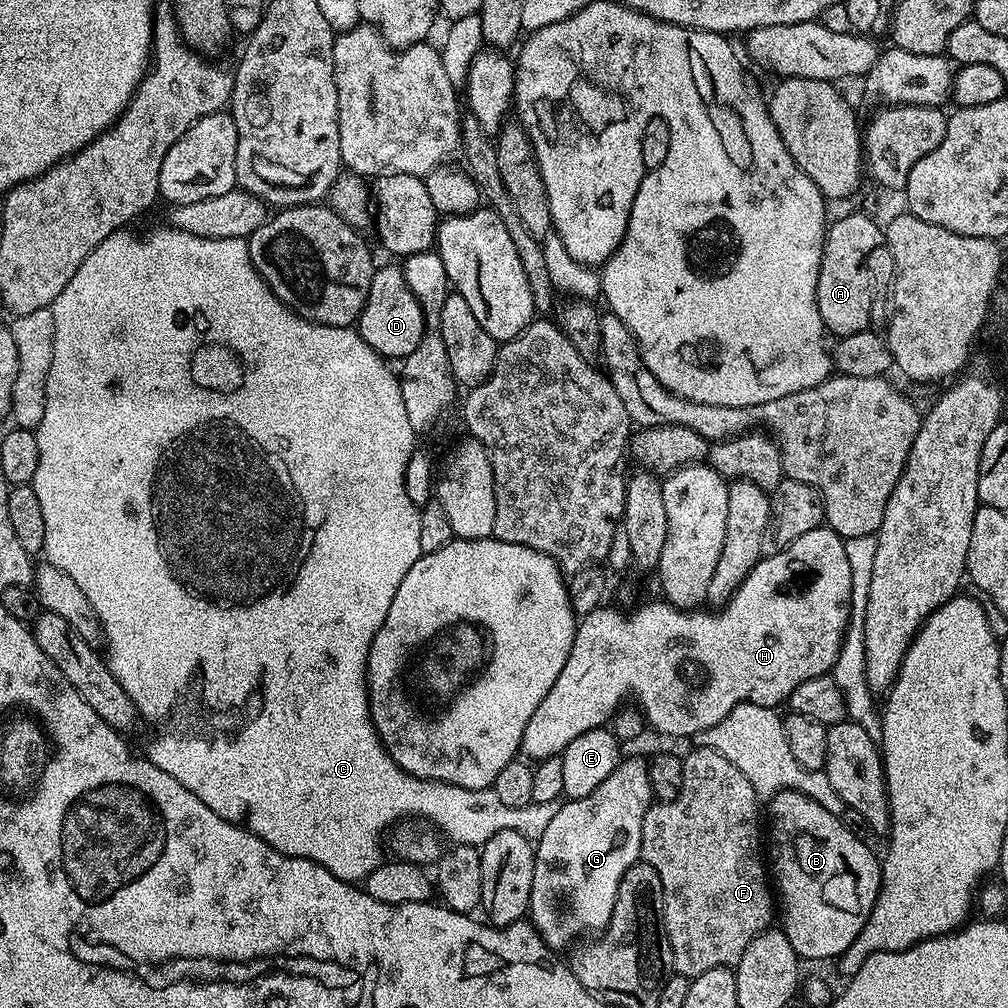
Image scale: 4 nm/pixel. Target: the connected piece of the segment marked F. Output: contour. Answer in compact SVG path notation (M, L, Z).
M697 746L689 756L685 755L683 762L680 793L677 794L673 800L662 800L653 803L652 807L646 810L646 814L642 818L640 855L643 863L654 866L658 878L662 882L664 929L670 942L672 966L675 975L691 978L698 974L706 974L706 970L732 968L740 961L742 954L746 954L746 946L750 946L753 938L755 938L759 932L769 931L771 924L768 923L772 920L772 912L774 916L774 892L770 887L769 877L768 880L764 877L764 868L766 872L765 861L764 864L760 861L760 820L762 824L762 804L757 797L754 786L750 786L750 782L746 782L746 774L742 774L742 770L738 770L738 766L726 762L726 758L722 758L722 754L718 754L712 748L705 748L703 746Z

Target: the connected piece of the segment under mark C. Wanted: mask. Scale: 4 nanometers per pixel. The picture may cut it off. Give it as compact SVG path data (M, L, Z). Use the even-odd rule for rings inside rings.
M165 226L165 228L160 228L160 229L158 229L158 230L157 230L157 232L152 232L152 233L150 233L150 234L149 234L149 236L144 236L144 237L142 237L142 238L141 238L141 240L139 240L139 238L138 238L138 237L136 237L136 236L131 236L131 234L130 234L130 233L128 233L128 230L121 230L121 231L119 231L119 232L115 232L115 233L114 233L114 234L110 234L110 235L109 235L109 236L107 236L107 237L106 237L106 239L105 239L105 240L103 240L103 242L102 242L102 243L101 243L101 244L100 244L100 245L98 245L98 246L97 246L97 248L96 248L96 249L95 249L95 250L94 250L94 251L92 251L92 253L90 253L90 255L88 255L88 257L87 257L87 258L86 258L86 262L82 262L82 266L78 266L78 270L74 270L74 278L70 278L70 282L66 282L66 290L62 290L62 294L58 294L58 298L54 298L54 302L53 302L53 303L52 303L52 307L51 307L51 310L52 310L52 313L53 313L53 314L54 314L54 362L50 362L50 378L46 378L46 412L45 412L45 413L44 413L44 414L42 414L42 422L41 422L41 423L40 423L40 424L39 424L39 425L38 425L38 426L37 426L37 428L36 428L36 429L35 429L35 430L34 430L34 431L35 431L35 433L36 433L36 437L37 437L37 438L38 438L38 470L34 470L34 478L33 478L33 479L32 479L32 483L31 483L31 486L32 486L32 489L33 489L33 490L34 490L34 494L38 494L38 502L42 502L42 518L43 518L43 520L44 520L44 521L46 521L46 542L45 542L45 543L44 543L44 550L43 550L43 555L44 555L44 556L45 556L45 557L46 557L46 560L47 560L47 563L49 563L49 564L53 564L53 565L54 565L54 566L58 566L58 570L66 570L66 574L70 574L70 578L74 578L74 582L78 582L78 586L79 586L79 588L80 588L80 589L82 589L82 594L86 594L86 598L90 598L90 606L94 606L94 610L95 610L95 611L96 611L96 613L97 613L97 614L98 614L98 618L99 618L99 619L100 619L100 625L102 625L102 626L103 626L103 627L104 627L104 639L105 639L105 641L106 641L106 649L107 649L107 648L108 648L108 652L107 652L107 651L106 651L106 659L107 659L107 661L108 661L108 668L109 668L109 669L110 669L110 671L112 671L112 673L113 673L113 674L114 674L114 678L118 678L118 682L119 682L119 683L120 683L120 684L121 684L121 686L122 686L122 690L126 690L126 691L128 691L128 693L129 693L129 694L130 694L130 695L131 695L131 697L132 697L132 701L133 701L133 702L134 702L134 706L135 706L135 707L136 707L136 710L137 710L137 713L139 713L139 715L140 715L140 716L141 716L141 717L142 717L142 720L143 720L143 723L144 723L144 720L145 720L145 722L146 722L146 723L148 723L148 724L149 724L149 726L150 726L150 727L152 727L152 728L153 728L153 730L154 730L154 731L156 731L156 736L157 736L157 738L158 738L158 739L160 739L160 740L156 740L156 741L154 741L154 742L153 742L153 744L152 744L152 745L150 745L150 746L149 746L149 748L148 748L148 752L146 752L146 758L147 758L147 759L148 759L148 760L149 760L149 762L151 762L151 764L153 764L153 765L154 765L154 766L158 766L158 767L159 767L159 768L161 768L161 769L162 769L162 770L166 770L166 774L170 774L170 775L171 775L171 776L173 776L173 777L174 777L174 778L178 778L178 782L182 782L182 786L186 786L186 790L190 790L190 794L194 794L194 798L199 798L199 800L200 800L200 801L202 801L202 802L206 802L206 806L210 806L210 810L214 810L214 814L218 814L218 818L226 818L226 819L227 819L227 820L230 820L230 821L233 821L233 822L243 822L243 823L244 823L244 824L245 824L245 825L246 825L246 827L247 827L247 829L248 829L248 831L250 831L250 832L253 832L253 833L254 833L254 834L255 834L255 836L257 836L257 837L258 837L258 838L262 838L262 842L266 842L266 843L267 843L267 844L269 844L269 845L270 845L270 846L271 846L271 847L272 847L272 848L273 848L273 849L274 849L274 850L278 850L278 851L279 851L279 852L281 852L281 854L283 854L283 856L293 856L293 857L294 857L294 858L306 858L306 859L307 859L307 860L313 860L313 862L315 862L315 864L317 864L317 865L318 865L318 866L322 866L322 867L323 867L323 868L325 868L325 869L326 869L326 870L330 870L330 874L334 874L334 875L335 875L335 876L337 876L337 877L338 877L338 878L339 878L339 879L340 879L340 880L346 880L346 881L349 881L349 882L363 882L363 881L365 881L365 880L367 880L367 878L368 878L368 876L369 876L369 874L371 874L371 873L372 873L372 872L373 872L373 870L374 870L374 869L375 869L375 868L376 868L376 867L377 867L377 866L379 866L379 865L380 865L380 864L381 864L381 863L382 863L382 856L380 856L380 835L382 835L382 834L383 834L383 832L384 832L384 831L385 831L385 832L384 832L384 835L385 835L385 833L387 833L387 832L388 832L388 831L389 831L389 829L391 829L391 828L392 828L392 827L393 827L393 825L395 825L395 824L396 824L396 823L397 823L397 822L400 822L400 821L403 821L403 820L404 820L404 819L405 819L405 818L415 818L415 819L417 819L417 820L422 820L422 821L425 821L425 822L427 822L427 823L429 823L429 824L431 824L431 825L432 825L432 827L433 827L433 828L435 828L435 829L437 829L437 830L439 830L439 831L440 831L440 832L441 832L441 833L443 833L443 835L444 835L444 836L445 836L445 837L448 837L448 836L453 836L453 837L452 837L452 838L451 838L451 839L452 839L452 840L453 840L453 841L455 841L455 843L458 843L458 844L470 844L470 845L473 845L473 846L482 846L482 845L483 845L483 844L485 844L485 842L487 842L487 840L489 840L489 839L490 839L490 838L494 838L494 834L498 834L498 829L496 829L496 824L504 824L504 806L502 806L502 805L501 805L501 804L500 804L500 803L499 803L499 802L498 802L498 798L497 798L497 797L496 797L496 796L493 796L493 794L492 794L492 790L491 790L491 788L483 788L483 789L482 789L482 790L466 790L466 789L465 789L465 788L463 788L463 787L462 787L462 786L454 786L454 785L453 785L453 784L443 784L443 783L442 783L442 782L438 782L438 781L437 781L437 780L419 780L419 778L417 778L417 777L416 777L416 776L411 776L411 775L410 775L410 774L409 774L409 773L408 773L408 772L404 772L404 771L403 771L403 770L402 770L402 769L400 769L400 767L399 767L399 766L398 766L398 765L396 765L396 763L394 763L394 761L392 761L392 759L391 759L391 758L390 758L390 754L389 754L389 753L388 753L388 750L387 750L387 748L385 748L385 747L384 747L384 744L383 744L383 743L382 743L382 741L381 741L381 740L380 740L380 735L379 735L379 734L377 734L377 732L376 732L376 728L375 728L375 727L374 727L374 726L373 726L373 724L372 724L372 715L371 715L371 714L370 714L370 710L369 710L369 709L368 709L368 655L369 655L369 654L370 654L370 646L371 646L371 645L372 645L372 639L373 639L373 638L374 638L374 634L378 634L378 630L379 630L379 629L380 629L380 627L381 627L381 626L382 626L382 622L386 622L386 610L390 610L390 602L394 602L394 594L398 594L398 586L402 586L402 578L406 578L406 570L410 570L410 566L414 566L414 562L418 562L418 558L419 558L419 557L420 557L420 555L421 555L421 554L422 554L422 553L421 553L421 551L420 551L420 547L419 547L419 535L418 535L418 533L419 533L419 527L418 527L418 518L419 518L419 517L420 517L420 508L419 508L419 507L417 507L417 506L416 506L416 504L415 504L415 503L414 503L414 502L412 502L412 501L411 501L411 500L410 500L410 497L409 497L409 495L408 495L408 494L406 494L406 486L405 486L405 485L404 485L404 484L403 484L403 478L404 478L404 475L405 475L405 474L406 474L406 466L407 466L407 463L408 463L408 462L410 462L410 458L411 458L411 456L412 456L412 454L413 454L413 453L414 453L414 449L415 449L415 448L416 448L416 447L417 447L417 445L415 445L415 444L416 444L416 440L418 440L418 433L416 433L416 431L414 431L414 430L413 430L413 429L412 429L412 428L411 428L411 426L410 426L410 421L409 421L409 415L407 415L407 414L406 414L406 409L405 409L405 403L404 403L404 402L402 402L402 390L401 390L401 389L400 389L400 381L399 381L399 379L398 379L398 376L397 376L397 373L396 373L396 372L395 372L395 371L394 371L394 373L392 373L392 372L391 372L391 370L390 370L390 369L388 369L388 367L390 367L390 364L389 364L389 361L388 361L388 360L387 360L387 359L385 359L385 357L383 357L383 356L379 356L379 354L377 354L377 353L376 353L376 351L375 351L375 350L373 350L373 348L372 348L372 347L370 347L370 346L369 346L369 345L368 345L368 343L367 343L367 342L366 342L366 341L364 341L364 340L363 340L363 338L361 338L361 337L360 337L360 334L359 334L359 331L357 331L357 329L356 329L356 328L355 328L355 327L352 327L352 326L349 326L349 327L346 327L346 328L335 328L335 327L334 327L334 326L330 326L330 325L329 325L329 324L317 324L317 323L316 323L316 321L314 321L314 320L305 320L305 319L304 319L304 317L303 317L303 316L300 316L300 315L298 315L298 314L297 314L297 313L296 313L296 312L294 312L294 311L292 311L292 309L290 309L290 308L288 308L288 307L287 307L287 306L285 306L285 305L284 305L284 302L283 302L283 300L281 300L281 299L280 299L280 297L279 297L279 296L277 296L277 295L276 295L276 293L275 293L275 292L273 292L273 291L272 291L272 287L271 287L271 286L269 286L269 284L267 284L267 282L265 282L265 281L264 281L264 279L263 279L263 278L262 278L262 277L261 277L261 276L260 276L260 275L259 275L259 274L258 274L258 270L257 270L257 269L256 269L256 267L255 267L255 266L253 266L253 265L252 265L252 259L251 259L251 258L250 258L250 250L249 250L249 249L248 249L248 241L247 241L247 239L245 239L245 238L214 238L214 237L213 237L213 236L211 236L211 237L210 237L210 238L202 238L202 237L201 237L201 236L199 236L199 235L198 235L198 234L190 234L190 233L189 233L189 232L183 232L183 230L181 230L181 228L173 228L173 227L171 227L171 226Z

